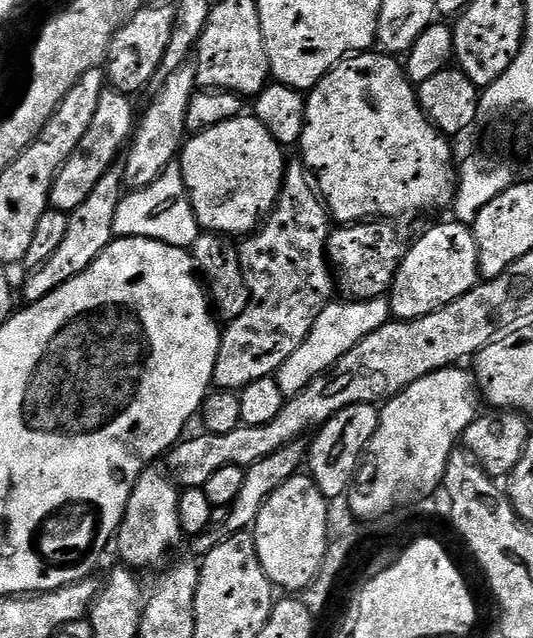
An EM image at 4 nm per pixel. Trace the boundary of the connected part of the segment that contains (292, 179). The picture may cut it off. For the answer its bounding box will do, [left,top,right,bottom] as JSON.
[212,159,336,391]

